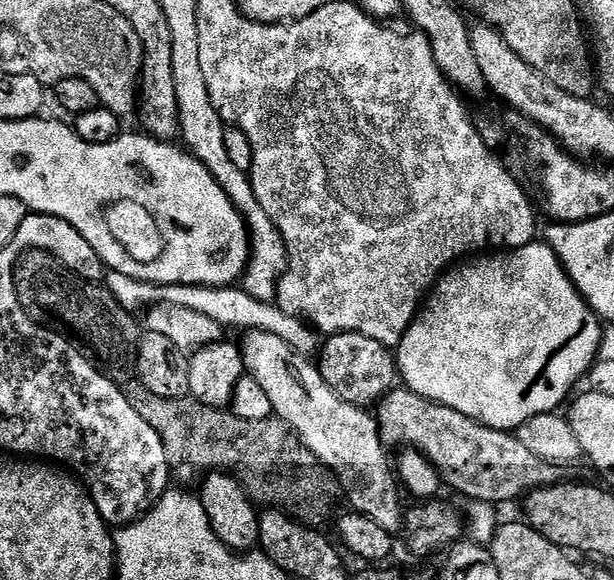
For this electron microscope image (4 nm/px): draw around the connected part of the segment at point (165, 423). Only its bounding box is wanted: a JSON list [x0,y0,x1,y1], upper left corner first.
[134,397,340,529]

